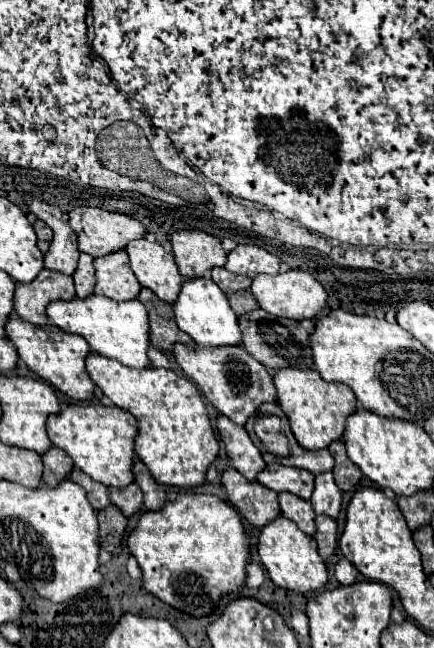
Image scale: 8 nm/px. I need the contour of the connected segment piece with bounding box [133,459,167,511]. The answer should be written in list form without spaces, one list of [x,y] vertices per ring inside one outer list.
[[[135,459],[133,463],[133,477],[135,477],[135,483],[141,487],[143,491],[143,503],[147,509],[155,511],[155,509],[161,509],[163,503],[167,501],[167,495],[165,495],[165,489],[161,483],[157,483],[151,473],[147,471],[147,467]]]

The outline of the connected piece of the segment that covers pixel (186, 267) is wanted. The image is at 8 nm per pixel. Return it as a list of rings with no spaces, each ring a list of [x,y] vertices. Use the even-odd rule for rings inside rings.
[[[183,229],[171,235],[175,263],[183,277],[203,277],[211,267],[225,265],[221,241],[197,229]]]

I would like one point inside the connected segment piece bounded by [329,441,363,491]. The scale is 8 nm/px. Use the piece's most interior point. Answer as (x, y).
(347, 474)

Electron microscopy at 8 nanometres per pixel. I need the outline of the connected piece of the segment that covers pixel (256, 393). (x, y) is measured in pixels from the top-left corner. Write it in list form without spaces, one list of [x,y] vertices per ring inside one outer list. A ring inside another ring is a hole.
[[[175,343],[173,355],[181,365],[181,369],[185,371],[185,375],[203,391],[207,401],[237,425],[245,425],[245,421],[257,411],[261,403],[277,399],[271,373],[257,359],[253,359],[243,345],[191,347],[185,343]]]

